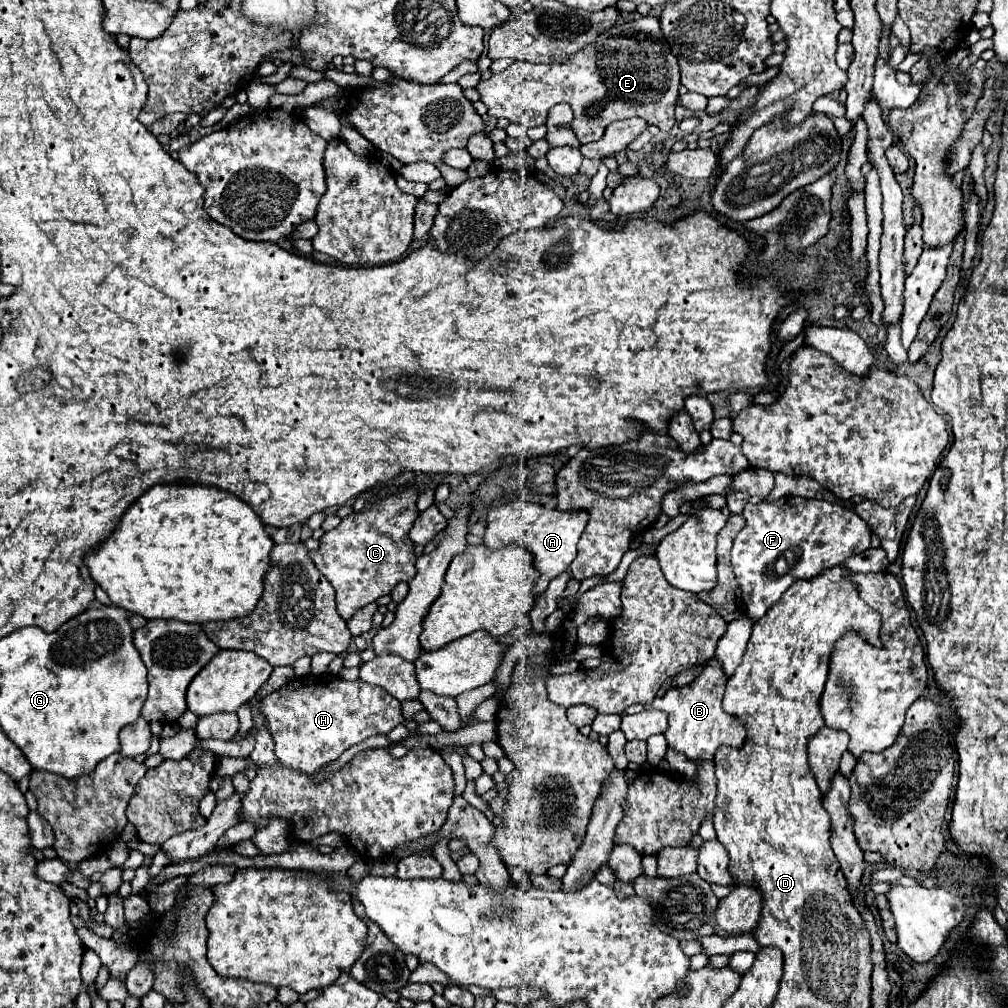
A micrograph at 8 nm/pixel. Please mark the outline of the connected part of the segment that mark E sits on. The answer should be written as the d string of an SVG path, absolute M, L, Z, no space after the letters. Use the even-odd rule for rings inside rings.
M643 17L605 29L593 45L585 45L565 61L539 65L515 61L503 73L479 81L475 89L491 117L517 121L527 129L545 125L549 109L565 101L575 115L573 133L581 143L591 143L603 135L609 123L629 117L641 117L665 133L671 131L679 97L679 65L661 33L659 17Z

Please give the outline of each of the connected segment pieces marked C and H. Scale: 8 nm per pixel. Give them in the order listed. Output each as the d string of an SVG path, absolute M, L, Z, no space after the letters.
M405 489L401 495L391 495L379 503L375 503L371 509L363 513L351 513L345 517L335 529L327 531L319 539L319 549L309 551L311 561L315 567L327 577L327 581L335 589L335 601L337 601L337 613L343 617L343 621L349 621L353 613L373 601L377 601L383 595L389 595L391 589L401 581L411 581L417 573L415 569L415 553L413 553L413 541L409 539L409 529L413 521L417 519L417 491Z
M323 673L319 677L297 677L289 681L285 687L279 691L273 691L263 699L259 705L259 711L267 719L267 729L275 741L275 755L277 759L291 769L303 771L303 773L315 773L327 763L335 761L345 749L365 741L371 735L377 733L389 733L395 729L399 723L403 723L403 713L401 713L401 703L385 693L385 689L377 685L367 685L365 681L345 681L341 677L335 677L331 673Z

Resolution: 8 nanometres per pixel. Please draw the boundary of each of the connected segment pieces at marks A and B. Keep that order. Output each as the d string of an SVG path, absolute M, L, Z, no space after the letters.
M513 501L507 505L493 507L487 515L487 529L485 529L485 545L489 549L501 549L511 541L519 541L527 545L527 549L535 557L535 567L539 569L541 577L535 585L535 595L543 593L551 579L561 575L569 569L571 561L577 553L577 541L587 525L589 513L583 511L557 511L545 509L543 505L529 503L529 501Z
M713 657L713 661L705 663L705 669L685 687L677 687L667 691L665 697L657 697L649 707L669 713L669 729L665 731L665 739L669 747L683 753L691 761L705 761L711 759L715 749L719 745L741 747L745 741L745 723L741 723L737 717L723 711L723 695L725 695L725 671L721 669L721 663Z

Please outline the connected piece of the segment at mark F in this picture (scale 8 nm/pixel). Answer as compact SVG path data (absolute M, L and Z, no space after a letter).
M781 497L757 505L747 503L743 517L747 525L733 541L731 565L753 621L759 621L797 579L813 579L823 569L843 565L851 555L869 549L871 543L871 531L857 513L823 499Z

